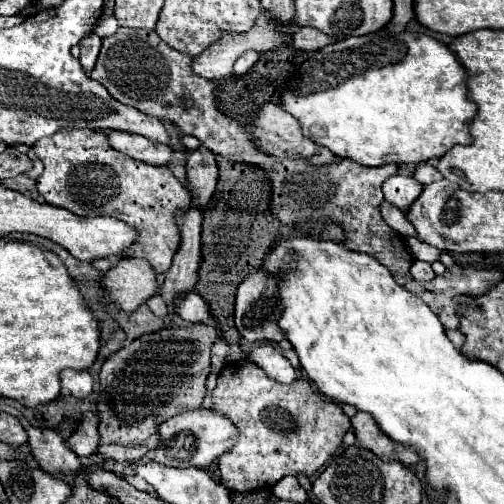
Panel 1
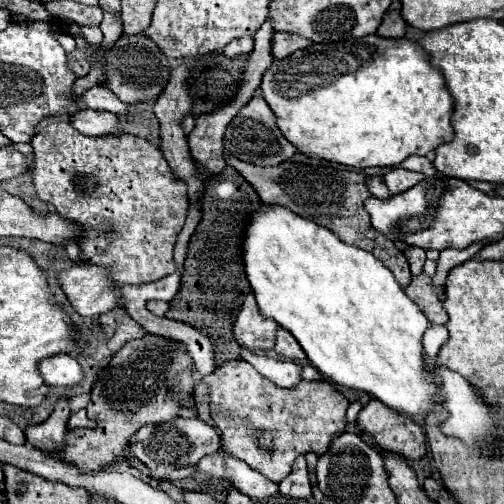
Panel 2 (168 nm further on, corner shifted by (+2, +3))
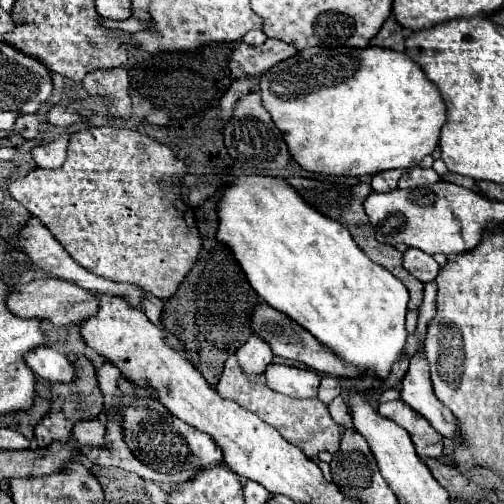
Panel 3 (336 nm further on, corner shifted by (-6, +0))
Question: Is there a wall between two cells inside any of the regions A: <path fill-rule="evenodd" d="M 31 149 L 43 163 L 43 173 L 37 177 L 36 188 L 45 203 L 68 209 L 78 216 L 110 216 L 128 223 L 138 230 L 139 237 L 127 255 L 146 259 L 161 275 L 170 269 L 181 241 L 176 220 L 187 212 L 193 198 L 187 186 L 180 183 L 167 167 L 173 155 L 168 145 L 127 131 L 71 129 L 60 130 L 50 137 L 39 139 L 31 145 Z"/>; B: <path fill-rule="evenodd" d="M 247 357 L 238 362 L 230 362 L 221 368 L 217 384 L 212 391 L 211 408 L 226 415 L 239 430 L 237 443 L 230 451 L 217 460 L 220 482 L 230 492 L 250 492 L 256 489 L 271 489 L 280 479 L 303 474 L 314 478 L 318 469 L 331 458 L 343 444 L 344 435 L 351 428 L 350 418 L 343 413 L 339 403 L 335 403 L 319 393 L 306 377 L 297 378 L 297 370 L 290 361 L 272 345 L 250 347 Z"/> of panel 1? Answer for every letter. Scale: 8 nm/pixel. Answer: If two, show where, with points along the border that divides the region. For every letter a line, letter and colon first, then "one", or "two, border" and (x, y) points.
A: two, border (103, 131), (108, 137), (109, 144), (114, 149), (155, 166), (166, 166)
B: two, border (247, 356), (275, 380), (288, 383), (297, 378)

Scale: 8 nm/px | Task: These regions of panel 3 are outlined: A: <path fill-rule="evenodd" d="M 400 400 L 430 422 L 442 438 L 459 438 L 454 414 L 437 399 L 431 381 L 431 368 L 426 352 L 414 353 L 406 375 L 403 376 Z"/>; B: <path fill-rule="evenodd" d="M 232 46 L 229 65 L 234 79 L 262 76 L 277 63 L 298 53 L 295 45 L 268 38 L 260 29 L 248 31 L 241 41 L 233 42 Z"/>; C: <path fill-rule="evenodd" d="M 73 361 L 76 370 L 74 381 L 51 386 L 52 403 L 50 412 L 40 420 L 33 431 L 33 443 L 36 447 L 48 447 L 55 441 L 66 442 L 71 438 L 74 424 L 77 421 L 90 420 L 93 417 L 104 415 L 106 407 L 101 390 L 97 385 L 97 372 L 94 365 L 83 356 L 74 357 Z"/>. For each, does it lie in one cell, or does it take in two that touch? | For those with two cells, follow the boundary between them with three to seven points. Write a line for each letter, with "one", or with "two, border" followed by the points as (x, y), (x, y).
A: one
B: two, border (269, 38), (257, 46), (251, 46), (240, 41)
C: one

